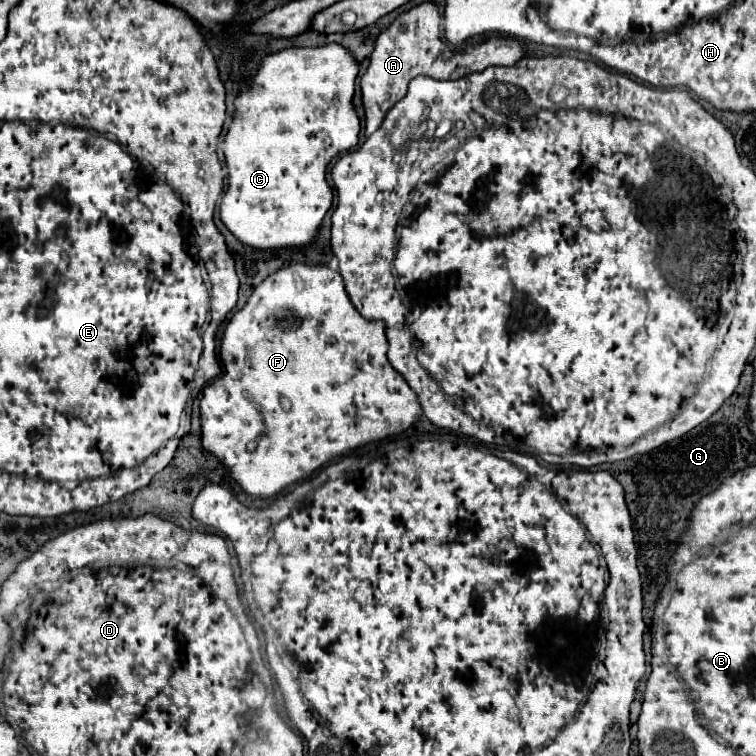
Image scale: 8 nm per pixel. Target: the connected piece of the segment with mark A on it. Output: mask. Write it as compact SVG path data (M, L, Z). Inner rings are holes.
M422 3L402 13L386 31L376 39L376 47L370 59L368 71L362 75L362 101L366 111L366 135L374 133L390 107L398 103L406 91L408 83L414 77L432 77L432 79L460 79L470 73L480 73L490 65L512 65L524 57L524 47L514 39L490 37L484 43L476 43L466 51L456 51L444 45L440 39L440 11L436 3Z

